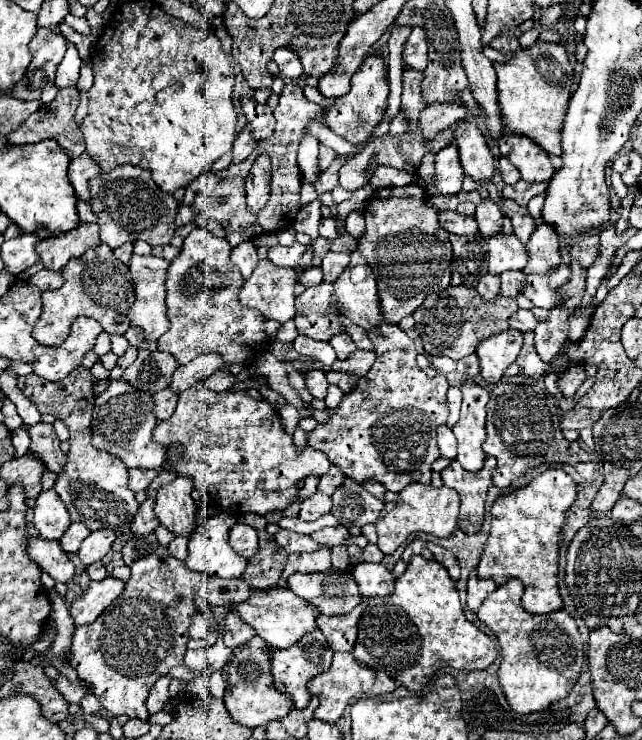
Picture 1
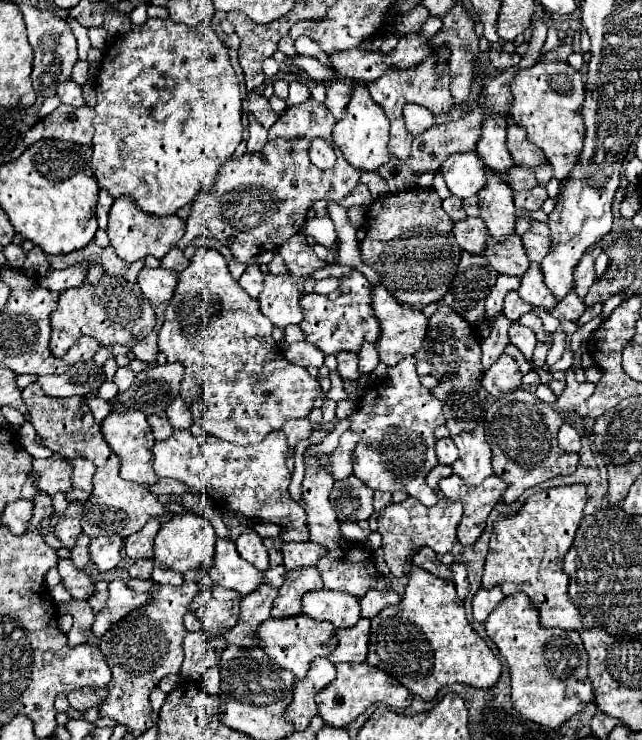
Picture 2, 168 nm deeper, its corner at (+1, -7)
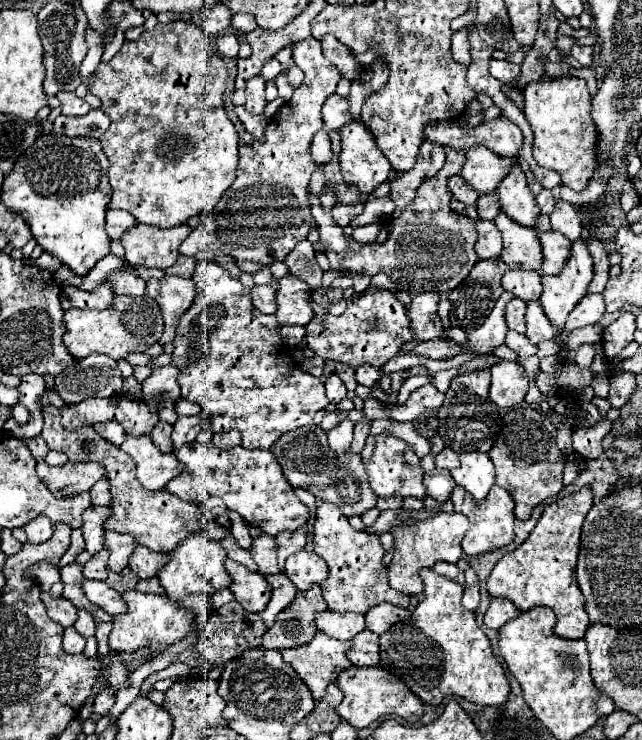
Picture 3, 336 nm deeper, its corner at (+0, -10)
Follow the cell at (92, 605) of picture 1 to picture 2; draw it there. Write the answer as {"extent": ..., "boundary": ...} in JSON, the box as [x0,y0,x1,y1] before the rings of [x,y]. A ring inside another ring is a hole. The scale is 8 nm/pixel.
{"extent":[92,579,150,637],"boundary":[[[120,579],[112,581],[110,587],[108,587],[106,607],[96,613],[92,633],[96,637],[102,637],[110,629],[110,625],[114,625],[118,619],[128,615],[132,609],[138,609],[140,605],[146,605],[148,601],[150,601],[148,593],[136,593]]]}

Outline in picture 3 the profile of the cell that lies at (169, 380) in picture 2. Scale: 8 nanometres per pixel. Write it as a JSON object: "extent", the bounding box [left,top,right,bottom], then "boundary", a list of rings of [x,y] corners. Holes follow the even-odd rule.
{"extent":[143,364,181,424],"boundary":[[[173,364],[153,368],[151,376],[143,382],[143,402],[157,412],[161,420],[173,424],[177,420],[175,402],[181,398],[179,384],[177,384],[179,368]]]}

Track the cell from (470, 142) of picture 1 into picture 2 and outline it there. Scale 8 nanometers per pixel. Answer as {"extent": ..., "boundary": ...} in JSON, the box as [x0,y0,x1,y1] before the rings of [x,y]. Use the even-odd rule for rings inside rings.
{"extent":[478,169,516,241],"boundary":[[[486,169],[486,185],[478,191],[478,205],[482,221],[486,223],[490,235],[498,241],[514,233],[516,207],[512,197],[512,187],[504,183],[498,173],[490,173],[490,169]]]}

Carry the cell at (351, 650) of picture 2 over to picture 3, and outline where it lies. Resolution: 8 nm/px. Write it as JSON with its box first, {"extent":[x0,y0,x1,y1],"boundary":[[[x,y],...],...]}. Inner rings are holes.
{"extent":[347,630,379,666],"boundary":[[[365,630],[359,636],[355,636],[351,650],[347,652],[347,658],[355,666],[377,666],[379,664],[379,636]]]}

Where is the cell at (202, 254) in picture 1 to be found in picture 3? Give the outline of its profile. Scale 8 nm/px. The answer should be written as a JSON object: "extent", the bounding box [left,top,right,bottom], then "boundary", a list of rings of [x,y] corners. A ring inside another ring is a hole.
{"extent":[173,260,329,448],"boundary":[[[213,260],[197,264],[195,274],[193,274],[193,280],[197,282],[197,298],[195,298],[195,302],[191,304],[191,308],[183,314],[183,318],[181,318],[181,322],[179,322],[177,336],[175,336],[175,340],[173,340],[173,344],[175,344],[173,364],[181,370],[181,374],[179,374],[181,398],[199,404],[203,410],[207,410],[207,412],[211,414],[211,418],[213,418],[213,420],[211,420],[211,430],[213,430],[213,432],[239,430],[239,432],[241,432],[241,440],[243,440],[243,448],[271,448],[271,444],[275,444],[275,440],[279,440],[281,434],[311,424],[313,416],[315,416],[319,410],[325,410],[327,404],[329,404],[329,400],[327,400],[327,396],[325,396],[325,386],[319,382],[319,378],[315,378],[315,376],[311,376],[309,372],[301,370],[295,362],[291,364],[289,350],[287,350],[287,346],[283,344],[279,330],[269,330],[269,328],[265,328],[265,326],[253,316],[253,312],[251,312],[251,292],[249,292],[239,280],[231,278],[229,272],[227,272],[223,266],[219,266],[217,262],[213,262]]]}

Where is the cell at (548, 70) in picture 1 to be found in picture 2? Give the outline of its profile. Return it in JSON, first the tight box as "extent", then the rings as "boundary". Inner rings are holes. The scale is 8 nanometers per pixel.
{"extent":[510,61,584,179],"boundary":[[[538,61],[532,67],[520,69],[510,83],[514,101],[510,101],[510,121],[526,129],[528,141],[538,145],[554,169],[554,177],[566,179],[578,161],[584,123],[580,117],[580,107],[584,99],[584,81],[578,71],[574,71],[564,61]]]}

